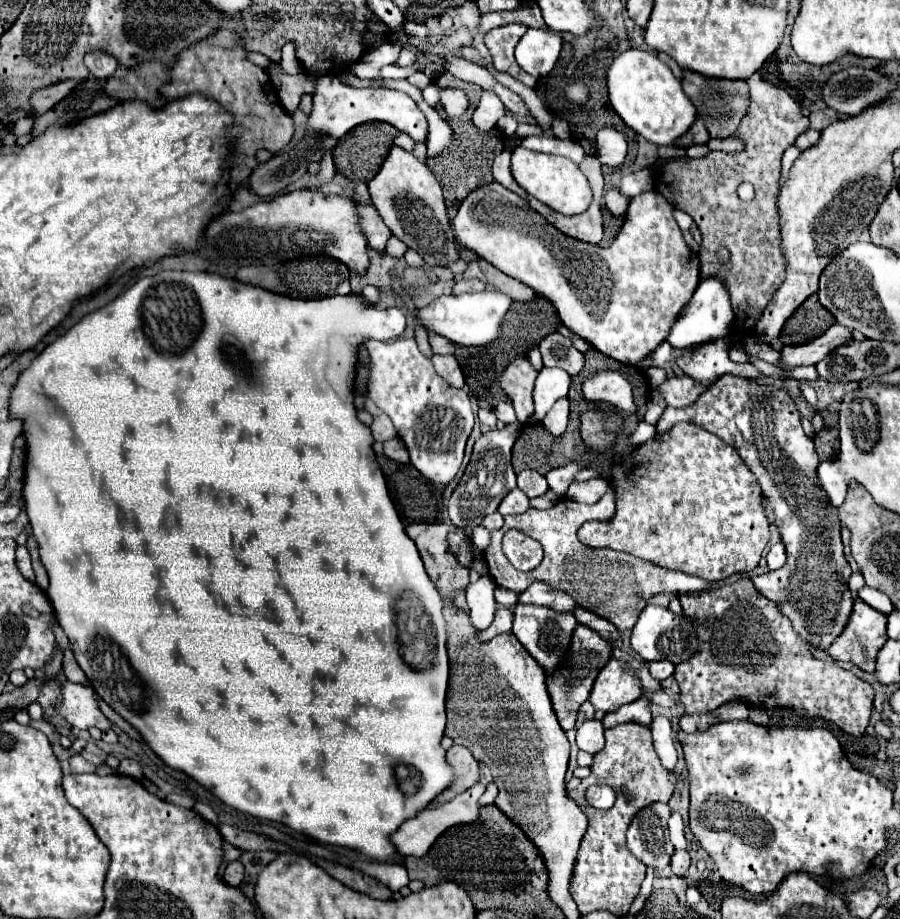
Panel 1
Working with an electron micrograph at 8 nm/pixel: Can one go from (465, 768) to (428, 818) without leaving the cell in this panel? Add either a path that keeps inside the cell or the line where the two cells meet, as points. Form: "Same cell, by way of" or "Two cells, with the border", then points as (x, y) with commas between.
Two cells, with the border (428, 808), (443, 806), (445, 803), (452, 801), (457, 795), (467, 791), (469, 787), (480, 782)

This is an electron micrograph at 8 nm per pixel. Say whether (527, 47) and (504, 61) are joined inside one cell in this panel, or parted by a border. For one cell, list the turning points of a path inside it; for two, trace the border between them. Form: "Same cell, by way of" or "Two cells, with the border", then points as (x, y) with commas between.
Two cells, with the border (528, 28), (528, 31), (517, 43), (514, 56), (518, 66), (521, 66), (521, 69), (525, 70), (526, 74), (532, 75), (537, 80)

